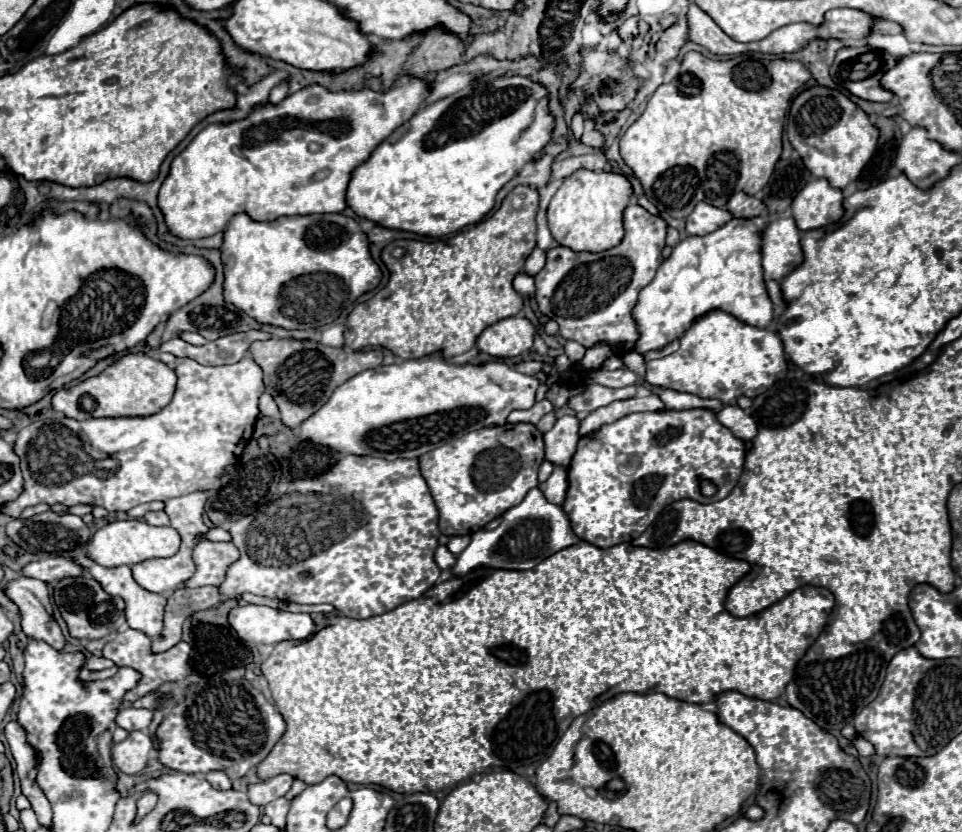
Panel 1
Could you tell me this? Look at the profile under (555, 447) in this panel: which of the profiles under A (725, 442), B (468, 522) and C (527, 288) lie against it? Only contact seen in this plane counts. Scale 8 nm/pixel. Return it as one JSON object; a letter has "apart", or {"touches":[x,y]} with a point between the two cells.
{"A":{"touches":[575,452]},"B":{"touches":[544,446]},"C":"apart"}

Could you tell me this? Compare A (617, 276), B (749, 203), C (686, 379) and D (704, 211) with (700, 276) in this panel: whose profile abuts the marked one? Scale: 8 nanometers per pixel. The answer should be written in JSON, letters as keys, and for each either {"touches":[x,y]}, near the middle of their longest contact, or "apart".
{"A":{"touches":[637,302]},"B":{"touches":[749,217]},"C":{"touches":[727,313]},"D":{"touches":[711,231]}}

